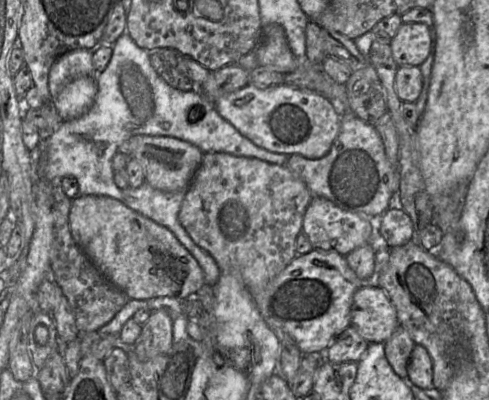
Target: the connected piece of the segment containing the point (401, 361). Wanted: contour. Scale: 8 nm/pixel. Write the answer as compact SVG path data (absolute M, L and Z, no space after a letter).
M400 324L385 344L385 355L394 372L401 378L408 377L408 364L415 342Z

